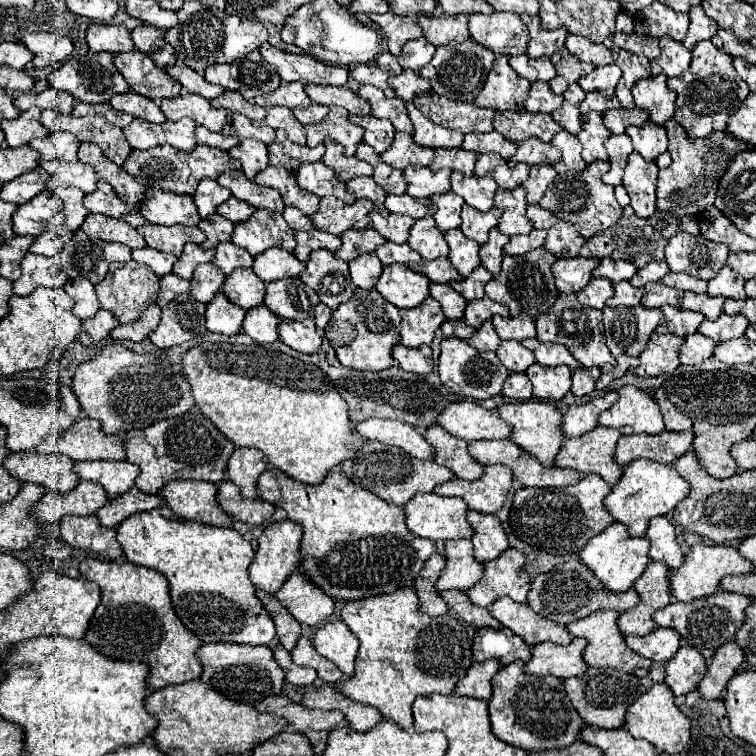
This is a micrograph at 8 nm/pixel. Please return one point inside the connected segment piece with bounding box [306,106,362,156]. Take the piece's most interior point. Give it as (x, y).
(336, 126)

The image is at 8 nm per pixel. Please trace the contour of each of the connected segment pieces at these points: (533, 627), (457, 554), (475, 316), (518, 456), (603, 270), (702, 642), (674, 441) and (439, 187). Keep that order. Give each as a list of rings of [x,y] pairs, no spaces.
[[[508,596],[498,598],[490,608],[490,614],[502,622],[504,628],[510,628],[518,636],[522,636],[530,646],[540,642],[556,642],[556,644],[570,644],[574,636],[566,632],[566,626],[554,624],[544,616],[538,616],[526,602],[514,602]]]
[[[448,540],[446,542],[446,568],[442,570],[436,588],[442,590],[468,590],[484,572],[484,564],[474,560],[472,540]]]
[[[482,298],[482,300],[472,300],[466,304],[466,310],[464,310],[464,320],[466,324],[474,326],[474,328],[480,328],[486,320],[490,320],[494,314],[502,314],[506,316],[508,314],[508,308],[504,308],[502,304],[490,300],[490,298]]]
[[[482,440],[468,444],[470,456],[488,466],[488,464],[506,464],[512,468],[514,478],[524,486],[570,486],[576,484],[582,476],[572,468],[548,468],[538,464],[534,456],[530,456],[524,448],[518,448],[510,440]]]
[[[602,258],[600,264],[592,270],[592,276],[602,276],[612,280],[614,284],[620,280],[630,280],[636,272],[636,266],[626,262],[626,260],[610,260],[610,258]]]
[[[720,590],[712,596],[700,598],[700,600],[692,600],[692,602],[672,602],[664,608],[660,608],[654,614],[654,620],[658,626],[670,626],[676,628],[682,634],[682,640],[692,644],[694,648],[702,650],[702,648],[712,648],[716,650],[718,646],[734,640],[736,630],[744,624],[744,616],[746,616],[746,608],[750,606],[750,598],[742,596],[742,594],[732,594],[726,590]]]
[[[660,432],[656,436],[652,434],[632,434],[632,436],[620,436],[618,448],[616,448],[616,462],[620,466],[626,466],[638,458],[672,464],[678,460],[684,452],[692,450],[692,432]]]
[[[410,166],[404,170],[408,180],[408,194],[412,198],[428,198],[432,194],[450,192],[450,168],[442,168],[438,172],[432,172],[430,168],[418,168]]]

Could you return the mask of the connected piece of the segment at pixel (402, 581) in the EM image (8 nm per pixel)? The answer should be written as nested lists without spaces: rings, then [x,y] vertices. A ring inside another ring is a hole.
[[[268,468],[258,478],[260,498],[286,510],[290,520],[304,526],[302,560],[306,576],[336,600],[332,618],[338,618],[348,600],[378,596],[414,584],[424,562],[434,556],[436,542],[422,540],[406,528],[404,508],[374,496],[346,478],[344,472],[330,472],[322,484],[290,480],[282,470]]]

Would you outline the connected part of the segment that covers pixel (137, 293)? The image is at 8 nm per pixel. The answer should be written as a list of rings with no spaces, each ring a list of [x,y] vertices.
[[[126,262],[126,264],[112,264],[108,268],[108,274],[106,278],[96,286],[96,294],[98,294],[98,300],[100,300],[100,306],[110,310],[120,324],[128,324],[128,322],[134,322],[138,320],[138,316],[150,306],[156,302],[158,298],[158,276],[146,266],[146,264],[140,264],[140,262]]]

